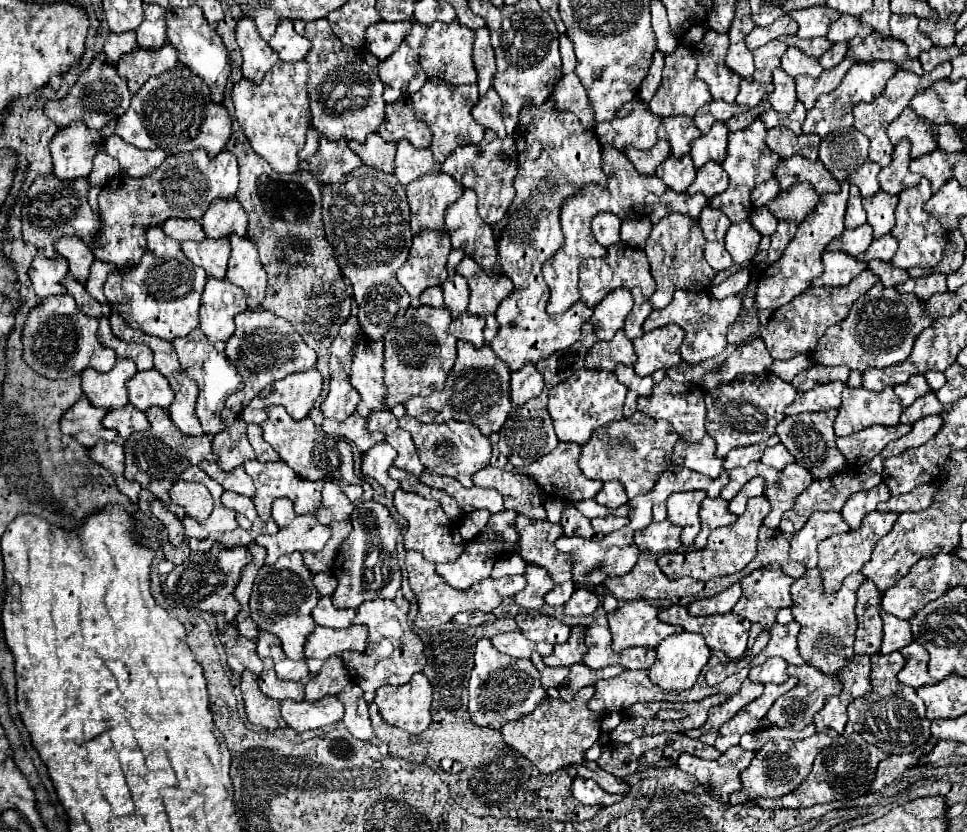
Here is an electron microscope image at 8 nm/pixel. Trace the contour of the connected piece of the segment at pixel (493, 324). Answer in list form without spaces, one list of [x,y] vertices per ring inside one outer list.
[[[465,256],[459,266],[457,274],[465,276],[469,284],[469,306],[467,312],[477,314],[487,320],[485,324],[485,342],[491,342],[499,332],[499,322],[495,320],[495,310],[503,298],[513,292],[511,280],[499,272],[497,278],[491,278],[475,260]]]

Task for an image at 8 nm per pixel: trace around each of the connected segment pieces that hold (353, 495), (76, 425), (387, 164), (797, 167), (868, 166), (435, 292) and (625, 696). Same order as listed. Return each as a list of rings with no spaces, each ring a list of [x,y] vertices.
[[[332,479],[333,483],[338,485],[344,494],[347,494],[349,496],[349,500],[359,500],[361,498],[361,494],[363,494],[363,488],[359,486],[359,484],[345,484],[339,479]]]
[[[85,396],[77,400],[61,418],[61,432],[73,436],[85,448],[93,448],[99,440],[113,442],[117,440],[115,430],[103,428],[101,420],[107,412],[103,408],[95,408]]]
[[[377,132],[367,136],[365,142],[349,141],[349,148],[363,160],[363,164],[379,168],[383,172],[393,172],[395,170],[395,152],[397,144],[395,142],[385,142]]]
[[[789,156],[789,158],[781,160],[775,168],[775,178],[779,180],[781,190],[787,190],[799,182],[809,182],[817,194],[841,190],[841,184],[823,166],[823,162],[819,162],[819,160],[811,162],[803,156]]]
[[[867,160],[859,170],[851,174],[851,184],[855,184],[861,190],[863,198],[869,198],[879,190],[879,180],[877,180],[879,170],[881,170],[879,164]]]
[[[439,286],[435,288],[427,288],[423,294],[421,294],[421,304],[429,304],[433,308],[443,308],[443,290]]]
[[[743,668],[739,672],[735,672],[733,676],[729,676],[725,682],[717,684],[717,686],[709,686],[703,682],[703,676],[697,680],[697,684],[689,690],[683,690],[683,692],[665,692],[663,688],[659,688],[657,684],[653,684],[647,676],[647,670],[623,670],[617,678],[609,678],[609,680],[599,680],[595,684],[597,692],[593,696],[593,700],[589,702],[589,708],[599,712],[599,714],[609,714],[609,712],[623,712],[627,710],[629,706],[633,706],[635,702],[691,702],[691,700],[701,700],[701,698],[707,698],[711,694],[725,694],[725,696],[733,696],[739,692],[743,680],[747,678],[749,674],[749,668]]]

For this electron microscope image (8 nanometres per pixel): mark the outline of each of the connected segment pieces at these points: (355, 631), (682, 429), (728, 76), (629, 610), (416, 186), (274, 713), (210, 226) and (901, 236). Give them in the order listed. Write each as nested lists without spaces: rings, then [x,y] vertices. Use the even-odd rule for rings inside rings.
[[[353,624],[343,630],[317,626],[313,630],[313,634],[307,638],[305,656],[317,658],[317,660],[327,660],[329,656],[339,656],[345,650],[363,652],[365,646],[367,646],[367,628],[365,626]]]
[[[663,378],[659,384],[655,384],[651,396],[643,396],[637,400],[637,410],[643,412],[645,416],[651,416],[651,418],[661,418],[661,420],[667,420],[675,430],[677,434],[683,438],[683,440],[701,440],[705,436],[705,390],[697,384],[675,384],[671,378]]]
[[[709,30],[707,36],[695,44],[693,56],[697,60],[697,78],[709,86],[713,100],[735,102],[741,76],[725,64],[725,52],[729,48],[729,36]]]
[[[647,600],[625,602],[615,612],[607,614],[609,628],[613,636],[613,650],[621,652],[631,646],[655,648],[669,634],[679,634],[679,626],[663,624],[657,620],[658,610]]]
[[[445,172],[423,176],[405,188],[411,204],[413,232],[421,228],[443,228],[443,210],[459,198],[459,192],[463,192],[463,186]]]
[[[243,672],[241,676],[241,692],[245,700],[245,712],[251,724],[261,728],[285,728],[285,720],[279,712],[279,702],[265,696],[257,686],[257,676],[253,672]]]
[[[235,198],[213,200],[201,218],[201,226],[207,238],[225,238],[231,234],[245,236],[247,214],[243,212],[243,206],[239,206]]]
[[[921,178],[921,182],[913,188],[907,188],[899,194],[899,204],[895,210],[897,216],[897,224],[891,230],[891,236],[897,238],[899,242],[899,250],[893,256],[893,264],[897,268],[933,268],[939,264],[941,256],[943,256],[943,248],[947,242],[945,230],[939,224],[939,220],[935,220],[929,212],[925,212],[925,202],[931,198],[931,186],[927,178]]]

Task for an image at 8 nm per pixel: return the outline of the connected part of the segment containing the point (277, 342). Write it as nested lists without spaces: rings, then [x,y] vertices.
[[[247,310],[243,314],[237,314],[235,326],[237,326],[235,334],[227,340],[225,354],[231,360],[231,364],[237,368],[237,372],[241,374],[245,386],[243,390],[231,394],[225,402],[227,408],[233,412],[241,412],[267,384],[275,380],[283,380],[285,376],[293,372],[311,370],[317,362],[315,350],[311,350],[305,344],[305,340],[295,332],[295,328],[287,320],[267,310]]]

